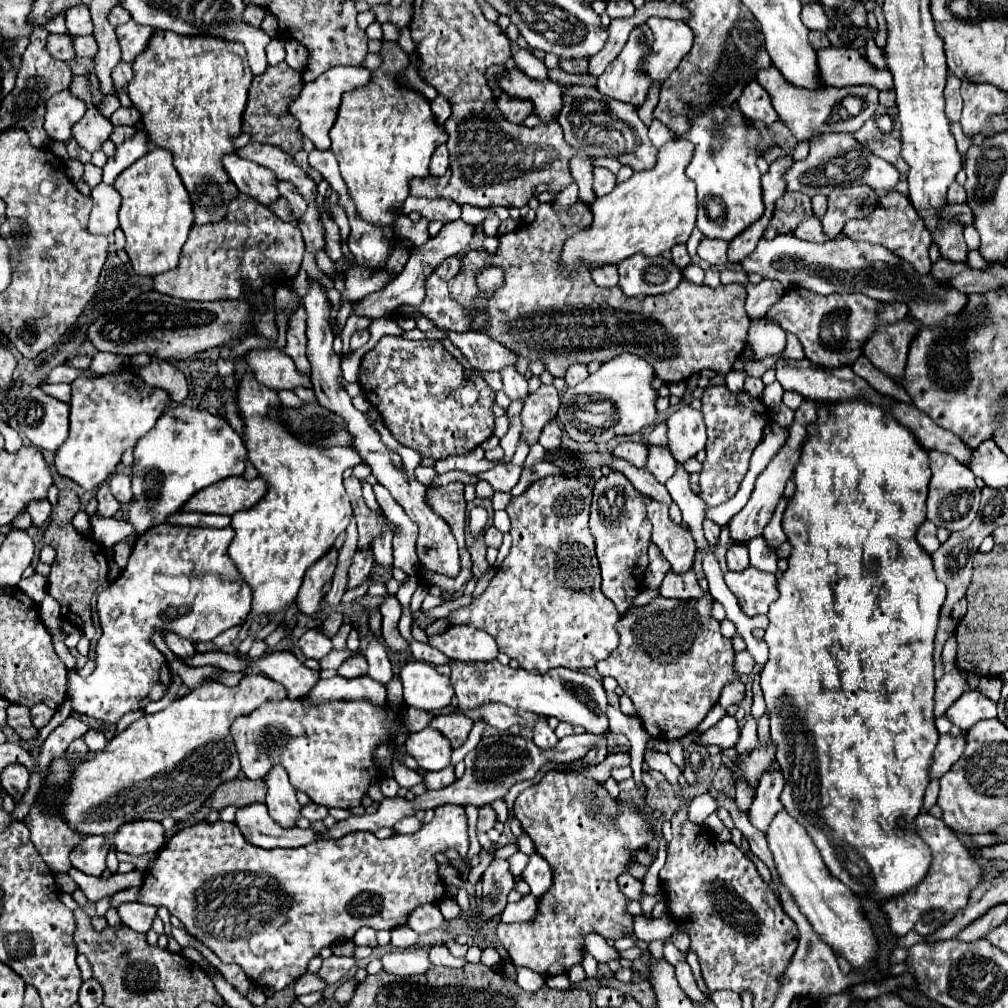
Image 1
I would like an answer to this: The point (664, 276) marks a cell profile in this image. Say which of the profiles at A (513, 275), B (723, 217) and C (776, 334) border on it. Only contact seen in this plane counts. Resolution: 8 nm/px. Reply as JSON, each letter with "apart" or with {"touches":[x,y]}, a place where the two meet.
{"A":{"touches":[647,294]},"B":"apart","C":"apart"}

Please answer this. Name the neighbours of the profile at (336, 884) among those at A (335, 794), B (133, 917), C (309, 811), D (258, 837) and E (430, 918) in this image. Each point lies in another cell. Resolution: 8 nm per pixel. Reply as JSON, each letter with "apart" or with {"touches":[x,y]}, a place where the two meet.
{"A":"apart","B":{"touches":[146,903]},"C":"apart","D":{"touches":[271,848]},"E":{"touches":[416,907]}}

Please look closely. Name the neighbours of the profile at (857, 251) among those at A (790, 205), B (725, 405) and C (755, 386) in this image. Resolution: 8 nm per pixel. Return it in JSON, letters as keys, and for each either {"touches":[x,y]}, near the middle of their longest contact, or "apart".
{"A":{"touches":[776,235]},"B":"apart","C":"apart"}

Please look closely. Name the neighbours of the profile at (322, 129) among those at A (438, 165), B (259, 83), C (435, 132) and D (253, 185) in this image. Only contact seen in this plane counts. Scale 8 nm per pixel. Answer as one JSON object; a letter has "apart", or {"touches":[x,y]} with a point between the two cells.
{"A":"apart","B":{"touches":[291,114]},"C":{"touches":[341,102]},"D":"apart"}

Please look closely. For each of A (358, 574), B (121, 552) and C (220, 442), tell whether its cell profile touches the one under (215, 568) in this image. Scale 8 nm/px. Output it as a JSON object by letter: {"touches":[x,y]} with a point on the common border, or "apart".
{"A":"apart","B":{"touches":[127,560]},"C":{"touches":[151,527]}}

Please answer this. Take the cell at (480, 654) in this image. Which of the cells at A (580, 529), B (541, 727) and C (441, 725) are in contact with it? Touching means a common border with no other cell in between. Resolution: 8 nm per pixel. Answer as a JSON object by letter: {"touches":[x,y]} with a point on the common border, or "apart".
{"A":{"touches":[480,629]},"B":"apart","C":"apart"}

